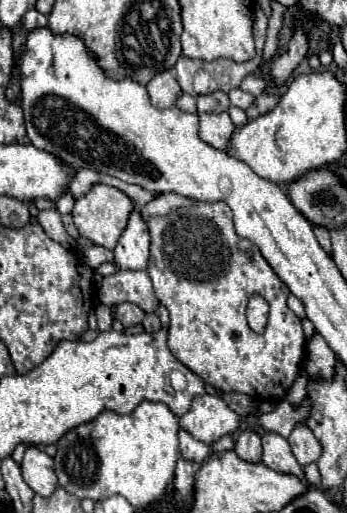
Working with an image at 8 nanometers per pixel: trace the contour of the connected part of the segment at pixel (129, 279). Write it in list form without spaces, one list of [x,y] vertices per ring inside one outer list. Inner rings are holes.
[[[117,271],[115,275],[105,277],[99,289],[99,301],[109,307],[129,301],[147,313],[159,307],[151,279],[145,271]]]

